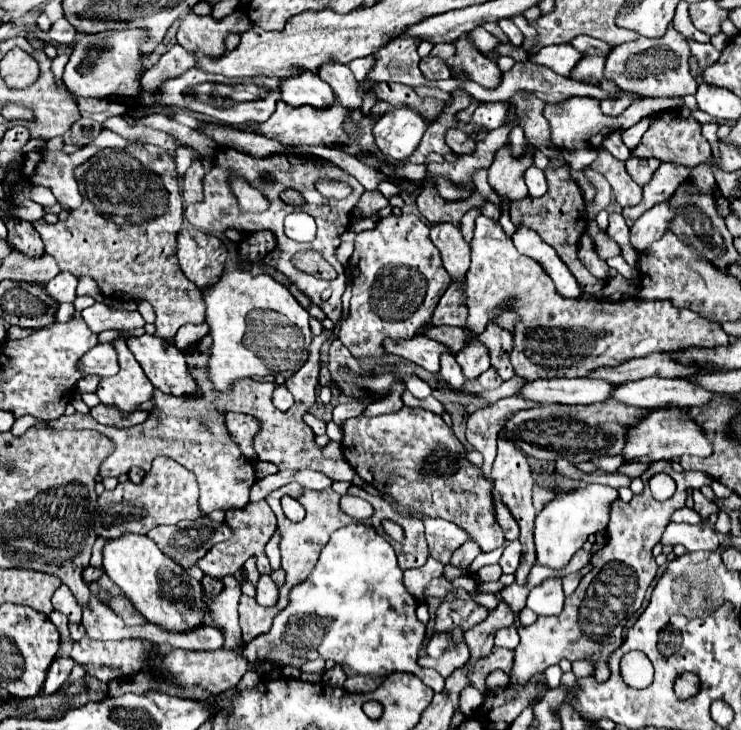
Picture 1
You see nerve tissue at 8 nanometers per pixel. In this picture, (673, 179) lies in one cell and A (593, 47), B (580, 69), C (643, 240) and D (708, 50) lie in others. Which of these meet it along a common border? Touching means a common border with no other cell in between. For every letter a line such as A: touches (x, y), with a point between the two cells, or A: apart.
A: apart
B: apart
C: touches (650, 207)
D: apart

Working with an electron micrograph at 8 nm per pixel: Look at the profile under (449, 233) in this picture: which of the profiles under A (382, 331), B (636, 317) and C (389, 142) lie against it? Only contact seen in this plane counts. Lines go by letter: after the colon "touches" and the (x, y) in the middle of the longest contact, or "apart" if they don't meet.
A: touches (439, 253)
B: touches (470, 261)
C: apart

